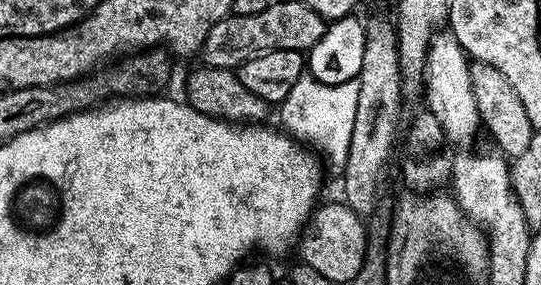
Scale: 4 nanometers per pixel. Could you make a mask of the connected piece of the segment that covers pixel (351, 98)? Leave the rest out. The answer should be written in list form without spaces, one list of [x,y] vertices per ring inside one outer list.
[[[306,72],[298,84],[290,88],[290,96],[279,103],[283,129],[313,151],[319,152],[329,167],[343,168],[346,164],[346,156],[350,152],[350,134],[354,132],[354,111],[358,109],[359,83],[359,78],[355,78],[346,80],[346,84],[322,84]]]

